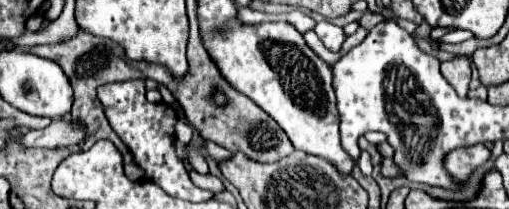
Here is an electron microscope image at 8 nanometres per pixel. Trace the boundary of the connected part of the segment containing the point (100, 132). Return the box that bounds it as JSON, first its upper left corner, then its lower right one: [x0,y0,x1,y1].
[27,31,145,180]

